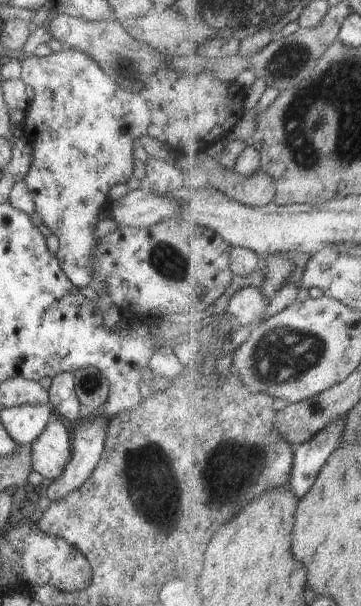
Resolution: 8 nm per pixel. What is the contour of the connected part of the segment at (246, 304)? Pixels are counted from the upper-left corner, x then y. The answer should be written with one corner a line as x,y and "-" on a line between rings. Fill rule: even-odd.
242,287
231,296
227,311
235,316
238,328
252,328
265,314
268,302
257,287

